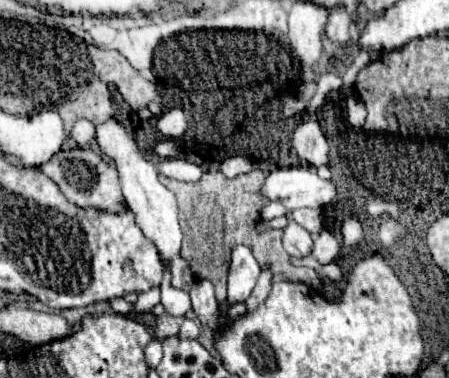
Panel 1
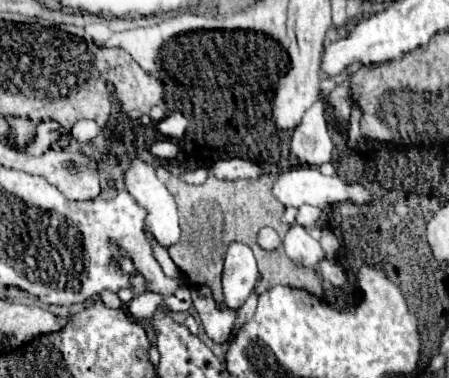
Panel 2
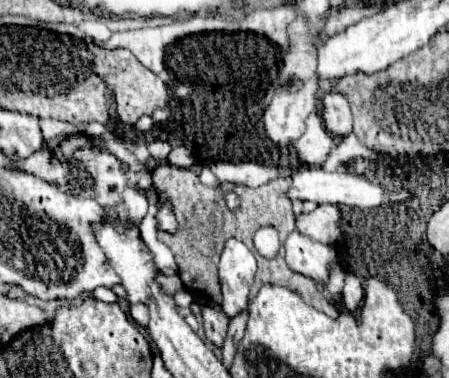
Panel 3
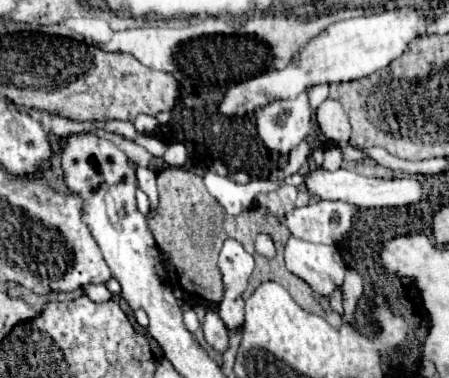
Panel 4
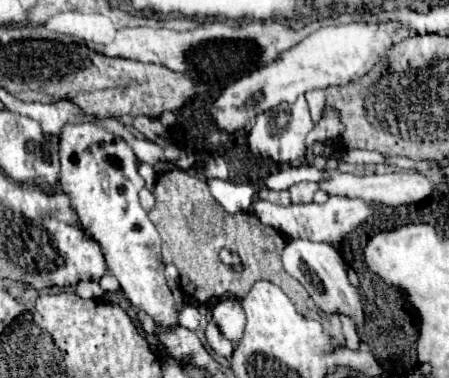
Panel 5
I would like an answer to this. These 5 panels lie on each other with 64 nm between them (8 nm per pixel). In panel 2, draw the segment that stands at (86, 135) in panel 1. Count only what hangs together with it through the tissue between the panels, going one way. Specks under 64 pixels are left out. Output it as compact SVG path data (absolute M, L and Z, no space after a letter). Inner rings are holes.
M78 120L72 130L70 130L72 138L78 142L90 142L92 138L96 138L100 134L100 126L94 120Z

